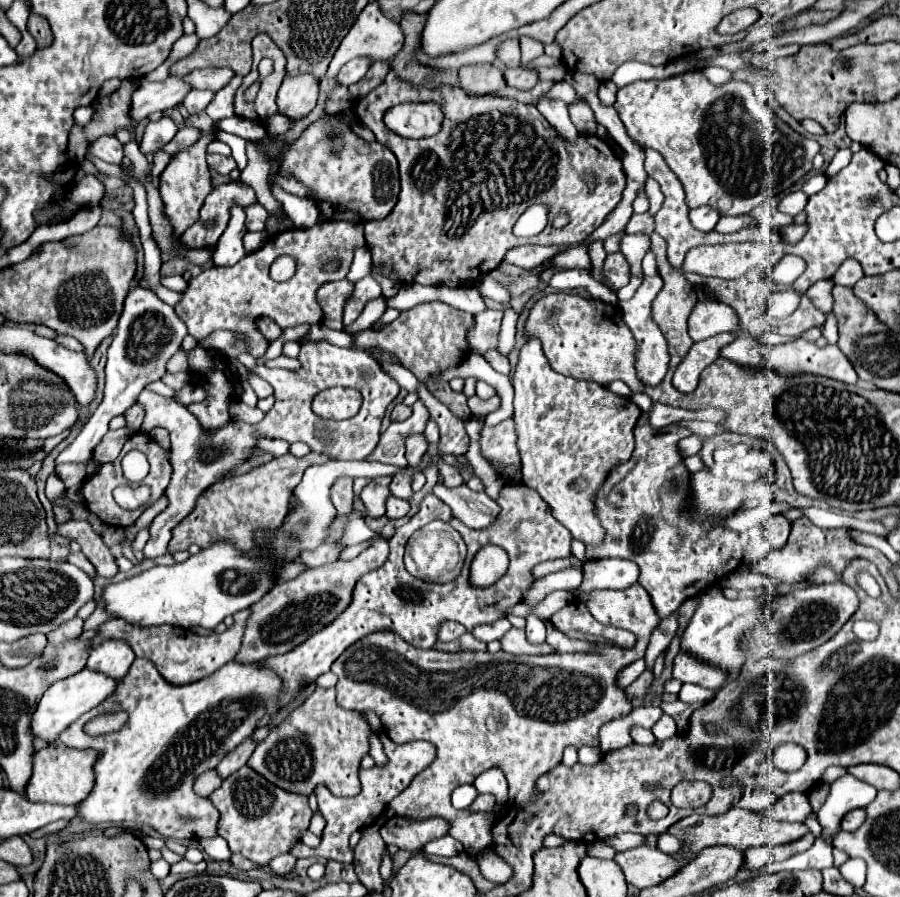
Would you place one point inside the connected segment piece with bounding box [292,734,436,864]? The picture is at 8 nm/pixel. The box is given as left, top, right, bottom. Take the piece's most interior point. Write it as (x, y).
(344, 816)

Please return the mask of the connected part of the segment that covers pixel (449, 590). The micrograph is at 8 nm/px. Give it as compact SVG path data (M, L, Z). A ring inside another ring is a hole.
M526 484L502 486L498 494L498 504L502 510L498 514L498 520L492 526L484 530L470 530L458 518L452 516L452 512L448 510L448 506L444 506L440 498L436 498L434 494L428 494L420 506L420 512L412 516L408 524L398 528L396 534L390 538L388 560L380 568L360 576L360 580L354 586L348 610L344 610L334 622L324 626L324 630L308 638L308 642L296 646L296 650L282 656L270 656L264 660L268 668L272 668L284 680L282 694L280 694L280 708L286 708L290 702L294 702L308 682L314 682L320 674L328 672L332 662L348 646L352 646L356 640L364 638L366 634L388 628L388 630L398 632L408 644L416 648L432 648L438 642L438 628L442 622L446 620L460 622L470 632L478 624L492 624L504 618L512 606L524 600L526 590L530 590L530 586L534 584L532 568L536 564L572 554L572 548L570 548L572 536L552 516L550 506L540 498L536 490L528 488ZM432 520L448 522L452 528L456 528L462 534L468 546L468 556L466 556L462 572L448 584L432 584L426 580L418 580L404 568L404 548L406 548L408 538ZM486 544L496 544L504 548L506 554L510 556L510 568L502 576L502 580L498 580L496 584L488 588L472 588L468 584L470 562L474 554Z

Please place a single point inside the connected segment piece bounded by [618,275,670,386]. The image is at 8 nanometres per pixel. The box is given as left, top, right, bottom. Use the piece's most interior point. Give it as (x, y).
(652, 358)

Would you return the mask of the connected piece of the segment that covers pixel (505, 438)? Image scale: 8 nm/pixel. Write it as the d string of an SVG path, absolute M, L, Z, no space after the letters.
M512 418L500 422L494 428L484 426L482 436L480 436L480 448L482 448L482 456L486 460L492 460L500 466L518 464L516 430L514 430Z

